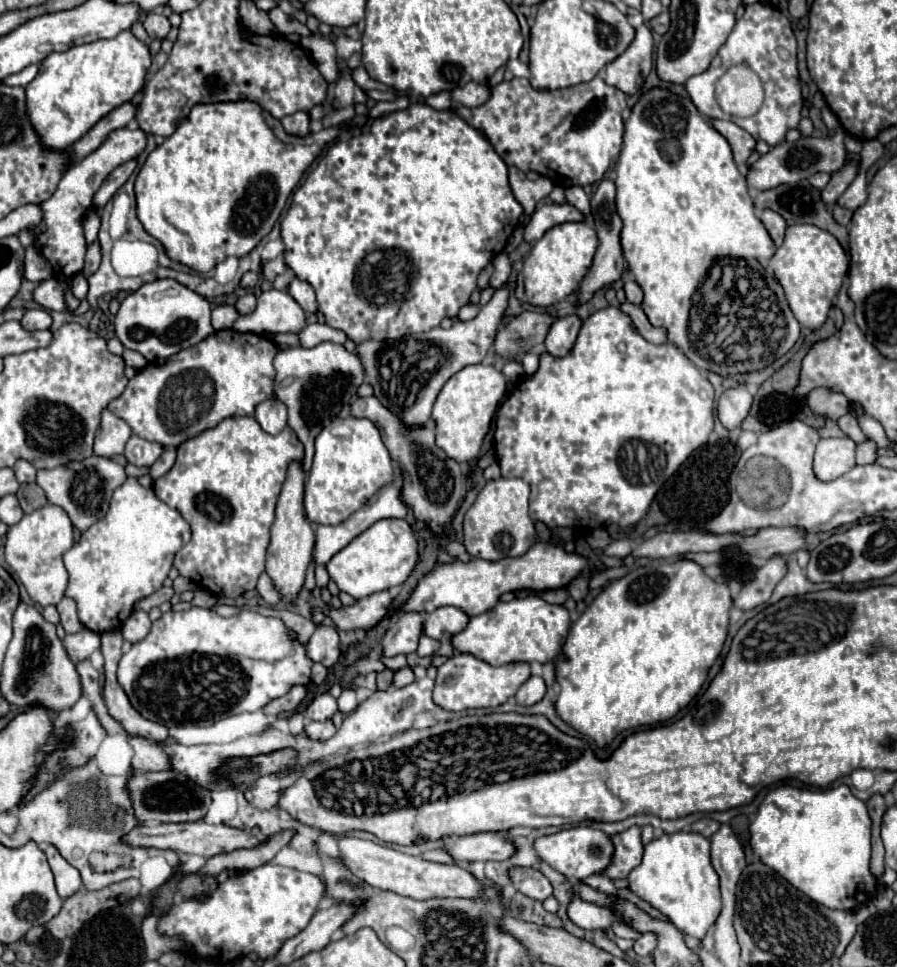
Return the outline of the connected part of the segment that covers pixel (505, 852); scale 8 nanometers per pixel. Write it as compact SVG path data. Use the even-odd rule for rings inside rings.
M473 833L463 837L451 837L445 841L443 851L451 855L453 863L471 863L471 861L503 861L511 855L511 841L495 833Z

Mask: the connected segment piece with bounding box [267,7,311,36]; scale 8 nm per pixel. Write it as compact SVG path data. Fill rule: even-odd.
M279 7L271 9L267 14L279 33L283 35L297 33L305 36L311 34L306 25L301 24L298 20L291 19Z

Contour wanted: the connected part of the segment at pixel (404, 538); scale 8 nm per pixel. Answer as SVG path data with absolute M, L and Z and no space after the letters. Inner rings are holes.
M381 519L355 537L327 563L329 577L355 599L403 585L419 561L419 543L405 519Z

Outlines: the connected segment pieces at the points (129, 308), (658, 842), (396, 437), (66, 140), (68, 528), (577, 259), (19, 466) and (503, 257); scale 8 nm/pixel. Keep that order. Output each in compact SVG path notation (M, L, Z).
M157 279L145 283L121 301L119 313L115 315L115 333L127 349L141 353L147 361L155 361L197 345L215 333L215 329L211 325L211 307L201 295L173 279Z
M673 833L653 839L645 845L643 861L629 875L629 889L661 911L683 933L703 939L707 929L717 921L723 903L719 875L709 861L709 839L699 833Z
M363 397L351 403L351 415L353 417L365 417L375 423L375 427L381 433L381 439L385 447L391 453L391 459L401 465L405 475L405 487L403 487L403 501L413 509L415 517L419 521L425 521L433 533L445 533L449 535L453 531L453 511L459 503L459 499L465 493L465 475L461 471L461 463L447 457L437 445L435 445L435 429L433 423L409 429L405 427L389 409L383 409L375 397Z
M131 31L47 55L39 65L37 77L25 87L27 117L41 145L51 151L63 151L73 145L107 113L143 89L149 67L149 47Z
M45 505L29 515L23 515L19 523L9 527L5 535L5 561L15 569L29 597L47 607L57 605L67 587L67 569L63 565L63 553L73 545L73 523L67 513L57 505Z
M563 223L549 229L531 249L523 263L525 297L535 307L549 307L571 295L585 277L597 251L597 235L587 223Z
M19 459L19 461L13 465L13 471L15 471L19 483L33 483L33 481L35 481L35 473L37 473L37 469L35 469L29 461Z
M499 253L495 259L493 259L493 275L491 275L491 287L499 289L501 285L507 283L511 275L511 261L509 261L509 255L507 253Z

